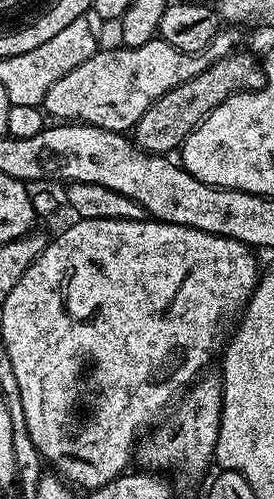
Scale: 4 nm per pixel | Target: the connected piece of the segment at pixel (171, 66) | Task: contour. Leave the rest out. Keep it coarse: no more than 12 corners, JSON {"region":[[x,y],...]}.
{"region":[[102,47],[51,86],[57,122],[128,133],[238,47]]}

